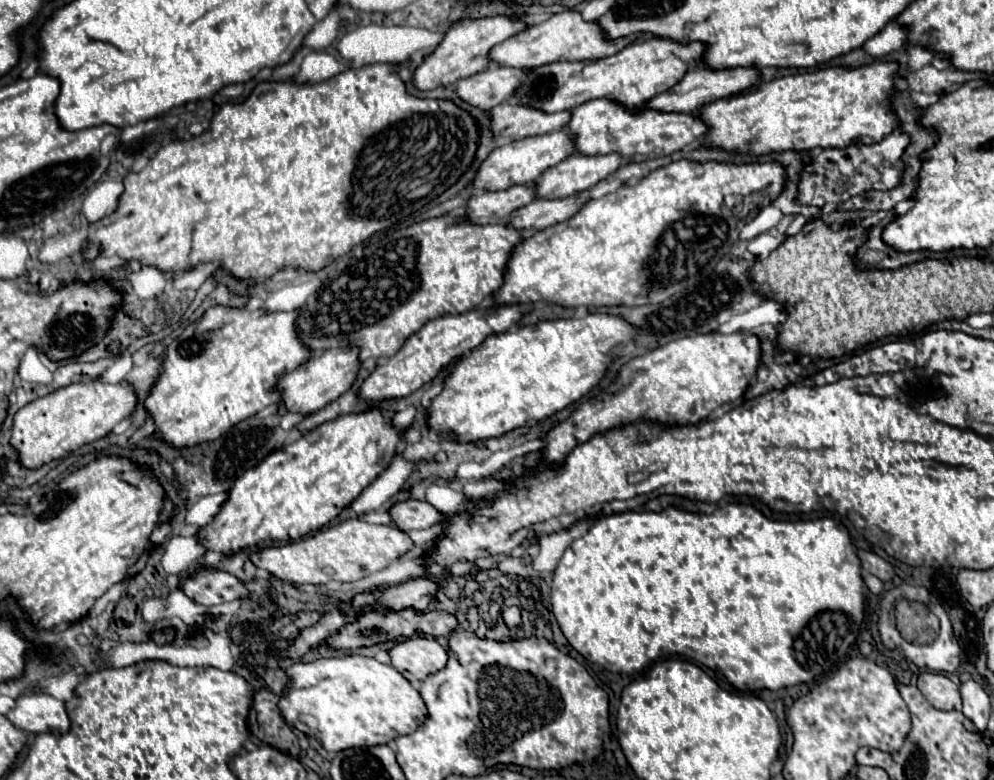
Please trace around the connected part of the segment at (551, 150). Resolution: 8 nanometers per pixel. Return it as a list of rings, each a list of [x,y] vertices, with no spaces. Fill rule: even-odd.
[[[567,129],[519,139],[519,141],[513,141],[509,145],[497,147],[481,163],[481,169],[479,169],[479,173],[477,173],[477,177],[475,177],[475,181],[473,181],[471,187],[485,187],[489,191],[501,191],[501,189],[507,189],[511,185],[537,181],[547,169],[551,169],[557,163],[565,161],[573,153],[575,153],[575,141],[573,141],[573,137],[571,137],[571,133]]]

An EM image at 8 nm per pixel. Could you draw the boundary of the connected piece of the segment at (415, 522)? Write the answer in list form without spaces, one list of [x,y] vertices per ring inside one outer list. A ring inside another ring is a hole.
[[[415,499],[395,503],[395,505],[389,509],[389,515],[391,515],[391,519],[395,521],[395,525],[397,525],[401,531],[429,529],[429,527],[441,523],[441,517],[443,517],[443,515],[441,515],[433,505],[429,505],[427,501],[415,501]]]

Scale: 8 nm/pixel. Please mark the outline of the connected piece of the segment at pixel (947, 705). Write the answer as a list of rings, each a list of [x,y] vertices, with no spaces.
[[[921,673],[917,681],[919,691],[923,697],[935,707],[943,711],[961,711],[961,697],[959,697],[959,687],[949,681],[945,675],[939,673]]]

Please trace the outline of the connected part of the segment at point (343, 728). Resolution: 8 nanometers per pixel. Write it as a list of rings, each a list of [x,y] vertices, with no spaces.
[[[345,655],[345,657],[319,657],[309,663],[293,663],[285,669],[289,683],[279,699],[281,717],[295,729],[313,735],[327,751],[343,751],[349,747],[371,747],[389,743],[399,735],[413,733],[425,721],[425,703],[417,689],[391,665],[383,665],[373,657]]]

